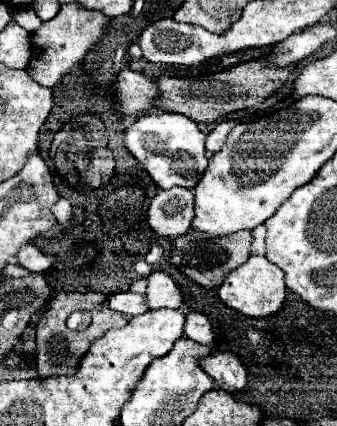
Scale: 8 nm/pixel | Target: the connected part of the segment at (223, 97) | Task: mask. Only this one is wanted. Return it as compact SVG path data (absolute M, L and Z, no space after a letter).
M249 61L233 67L231 71L221 71L217 75L205 79L179 79L179 77L157 77L159 95L155 97L157 109L169 113L183 113L195 123L215 123L225 115L241 109L253 109L269 95L273 95L289 77L293 67L277 69L277 67L263 67L261 61Z

